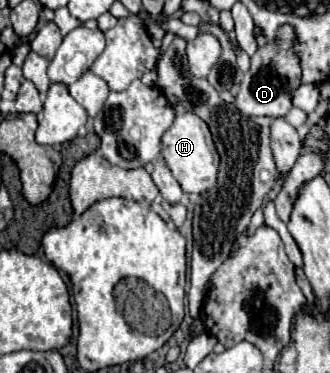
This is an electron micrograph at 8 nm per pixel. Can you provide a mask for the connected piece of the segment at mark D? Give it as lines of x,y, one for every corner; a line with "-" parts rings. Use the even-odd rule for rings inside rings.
291,26
279,30
279,38
271,44
259,46
251,56
249,78
243,78
235,106
243,116
285,116
291,110
291,92
301,84
301,66
293,52
295,32

